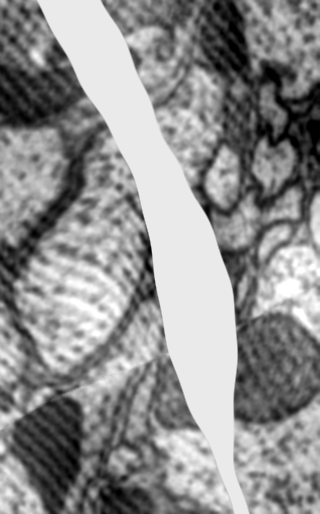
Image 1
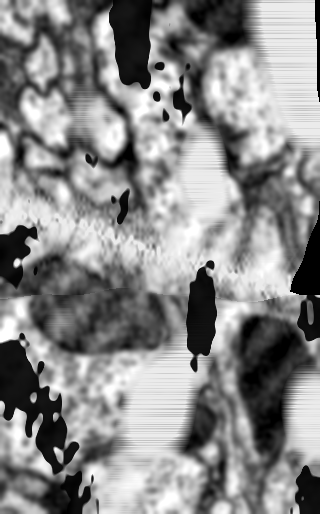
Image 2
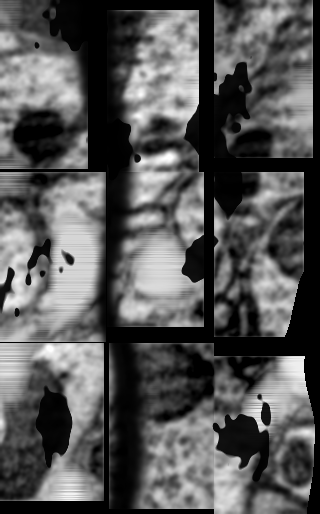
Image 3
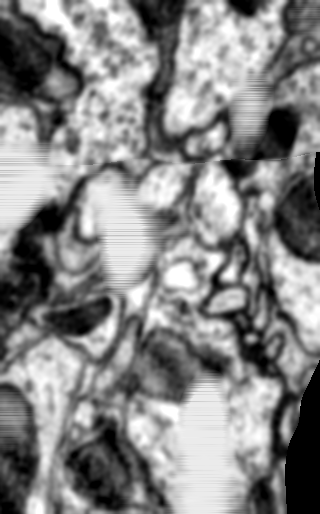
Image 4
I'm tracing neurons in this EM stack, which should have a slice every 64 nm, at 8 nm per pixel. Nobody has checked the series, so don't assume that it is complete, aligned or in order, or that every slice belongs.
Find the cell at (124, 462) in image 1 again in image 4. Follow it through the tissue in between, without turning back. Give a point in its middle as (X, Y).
(86, 415)

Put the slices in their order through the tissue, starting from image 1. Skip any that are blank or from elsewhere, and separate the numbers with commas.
1, 2, 3, 4

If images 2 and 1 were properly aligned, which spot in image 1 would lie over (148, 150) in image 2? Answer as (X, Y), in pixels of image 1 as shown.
(135, 223)

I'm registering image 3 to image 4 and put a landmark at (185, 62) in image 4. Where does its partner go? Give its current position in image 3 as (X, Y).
(137, 90)

